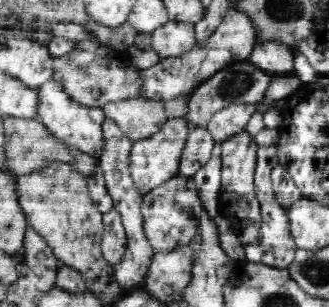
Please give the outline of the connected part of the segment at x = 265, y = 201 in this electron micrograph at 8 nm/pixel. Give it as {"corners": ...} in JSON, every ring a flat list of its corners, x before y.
{"corners":[[275,145,260,146,256,151,253,184,255,185,254,191,259,203,262,223,260,226,259,238,257,238,255,244,246,246,244,251,246,262,287,269,295,258,298,246,296,245,290,229,291,225,287,214,287,208,284,208,275,198,274,188,272,187,273,169,280,164,278,155,279,150]]}

